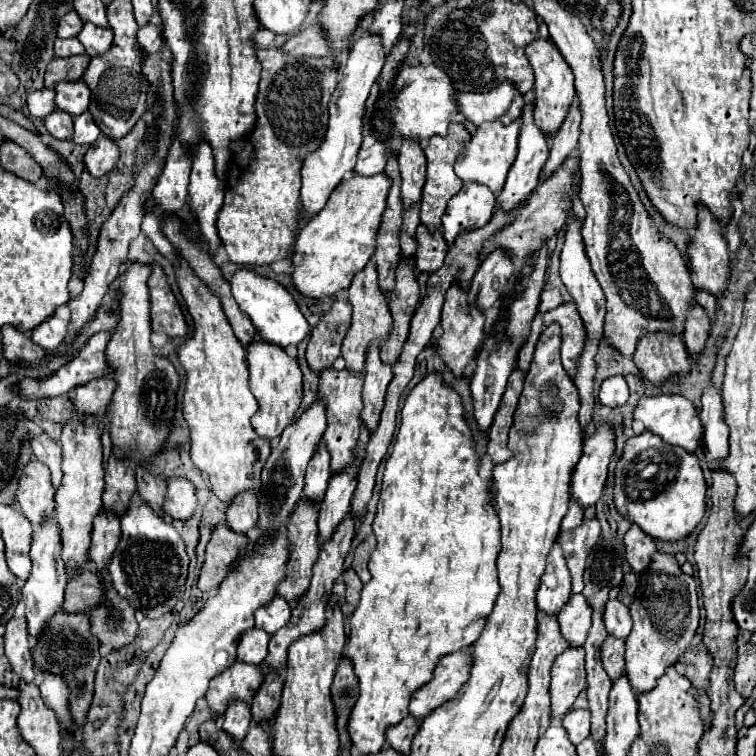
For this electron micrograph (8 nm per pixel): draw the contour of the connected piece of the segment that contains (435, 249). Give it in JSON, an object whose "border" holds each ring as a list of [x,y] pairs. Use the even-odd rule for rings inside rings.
{"border":[[[418,225],[416,243],[418,243],[418,249],[414,253],[416,269],[426,271],[426,273],[440,269],[440,265],[444,263],[444,257],[448,253],[448,243],[444,241],[442,231],[430,233],[424,225]]]}

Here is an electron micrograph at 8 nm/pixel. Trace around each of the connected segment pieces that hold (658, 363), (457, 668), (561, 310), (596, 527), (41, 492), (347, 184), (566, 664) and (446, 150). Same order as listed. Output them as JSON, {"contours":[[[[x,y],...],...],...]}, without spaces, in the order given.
{"contours":[[[[644,333],[638,339],[634,363],[654,385],[660,385],[672,375],[684,375],[690,369],[688,351],[682,339],[668,333]]],[[[472,649],[456,651],[450,653],[448,657],[442,657],[440,665],[436,665],[436,677],[428,685],[420,687],[420,691],[412,693],[410,713],[416,719],[424,719],[436,707],[450,701],[468,681],[470,667],[472,667]]],[[[562,303],[556,309],[550,309],[542,313],[542,329],[546,329],[550,323],[558,323],[562,329],[562,347],[560,357],[562,365],[568,375],[576,371],[576,361],[584,349],[584,325],[580,321],[580,315],[576,313],[576,305]]],[[[584,519],[580,527],[572,531],[562,531],[558,535],[558,541],[564,549],[564,557],[572,575],[572,593],[582,593],[584,589],[584,565],[586,557],[592,551],[592,545],[596,545],[600,537],[600,523],[598,519]]],[[[32,459],[18,479],[16,503],[20,505],[26,519],[34,525],[40,525],[44,515],[54,513],[54,487],[50,481],[50,471],[44,463]]],[[[384,173],[372,177],[348,177],[330,195],[328,203],[316,217],[302,225],[292,253],[292,285],[298,293],[324,299],[334,297],[340,289],[348,289],[354,273],[364,269],[376,251],[376,229],[384,213],[390,179]]],[[[570,647],[562,655],[556,657],[552,669],[552,717],[564,717],[578,693],[586,687],[586,671],[584,671],[584,647]]],[[[450,123],[448,127],[448,135],[446,137],[432,137],[424,149],[426,159],[428,159],[428,169],[426,169],[426,183],[424,183],[424,191],[422,191],[422,211],[420,211],[420,221],[428,227],[428,229],[438,229],[446,203],[450,197],[454,197],[460,187],[462,181],[456,177],[452,165],[458,157],[458,153],[462,151],[462,147],[470,141],[470,133],[464,129],[464,125],[460,123]]]]}

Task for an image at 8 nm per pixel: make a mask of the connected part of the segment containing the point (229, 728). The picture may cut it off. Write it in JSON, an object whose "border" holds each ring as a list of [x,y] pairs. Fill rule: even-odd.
{"border":[[[232,701],[232,705],[228,705],[226,713],[224,713],[224,729],[228,735],[232,735],[236,741],[244,739],[244,733],[248,733],[252,715],[250,715],[250,707],[244,701]]]}

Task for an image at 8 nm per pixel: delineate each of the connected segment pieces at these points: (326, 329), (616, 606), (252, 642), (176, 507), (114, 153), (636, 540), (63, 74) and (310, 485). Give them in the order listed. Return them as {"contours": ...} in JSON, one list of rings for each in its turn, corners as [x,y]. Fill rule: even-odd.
{"contours":[[[[336,299],[332,303],[332,309],[320,319],[320,323],[310,333],[306,349],[306,361],[310,369],[322,371],[336,361],[350,319],[352,319],[352,305],[346,299]]],[[[608,601],[606,603],[606,611],[604,611],[604,623],[610,635],[626,639],[628,633],[632,631],[632,619],[630,619],[630,611],[624,603],[616,601]]],[[[252,627],[244,631],[238,641],[238,661],[260,665],[268,655],[268,641],[270,641],[270,635],[264,633],[264,629]]],[[[170,477],[166,485],[168,489],[166,489],[162,511],[170,519],[188,519],[198,507],[194,485],[182,477]]],[[[100,135],[98,141],[94,141],[86,155],[84,155],[84,167],[92,177],[102,177],[106,173],[110,173],[118,161],[118,147],[110,137]]],[[[632,523],[632,527],[628,529],[628,533],[624,535],[624,547],[626,547],[626,555],[624,555],[624,557],[626,557],[626,561],[630,563],[630,567],[632,567],[634,573],[642,573],[642,571],[648,567],[648,563],[650,563],[654,551],[656,551],[654,539],[648,537],[648,535],[646,535],[638,525],[634,525],[634,523]]],[[[86,53],[72,55],[72,57],[54,57],[54,61],[50,61],[46,67],[46,77],[44,77],[46,87],[52,87],[58,81],[82,79],[88,63],[90,63],[90,57]]],[[[320,439],[316,453],[314,453],[312,461],[308,463],[304,495],[314,503],[322,501],[324,489],[328,487],[328,479],[330,479],[330,453],[326,449],[326,441]]]]}

